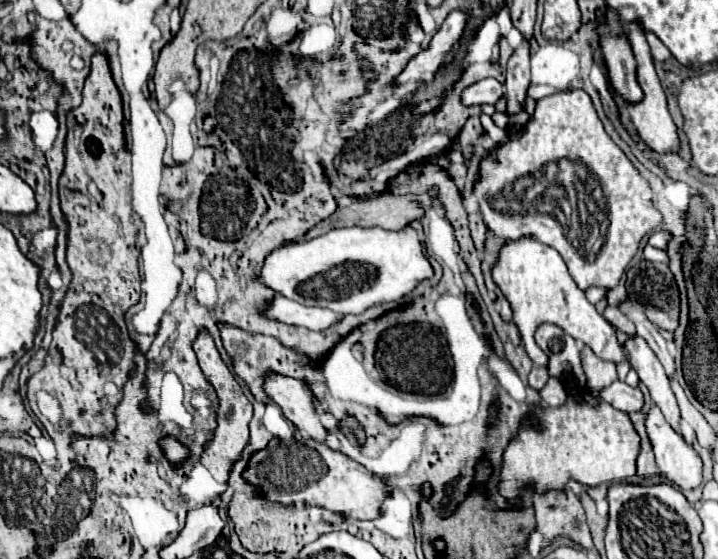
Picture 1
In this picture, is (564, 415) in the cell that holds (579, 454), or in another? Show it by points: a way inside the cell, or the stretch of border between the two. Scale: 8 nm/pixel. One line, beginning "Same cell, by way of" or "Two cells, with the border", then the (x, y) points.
Same cell, by way of (578, 433)

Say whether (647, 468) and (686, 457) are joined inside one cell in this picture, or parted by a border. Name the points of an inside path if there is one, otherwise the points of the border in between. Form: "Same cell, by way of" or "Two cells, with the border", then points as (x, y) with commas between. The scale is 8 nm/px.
Two cells, with the border (647, 413), (645, 427), (650, 442), (653, 446), (653, 453), (656, 456), (656, 464), (658, 465), (659, 473)

